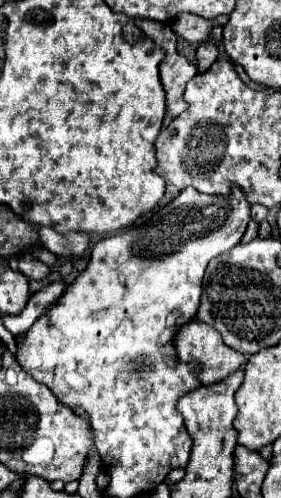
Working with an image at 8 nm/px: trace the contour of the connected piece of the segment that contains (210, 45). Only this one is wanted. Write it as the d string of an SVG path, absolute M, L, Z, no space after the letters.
M203 41L199 47L197 47L197 65L199 65L199 71L205 71L207 67L211 67L211 63L217 59L217 45L213 41Z

